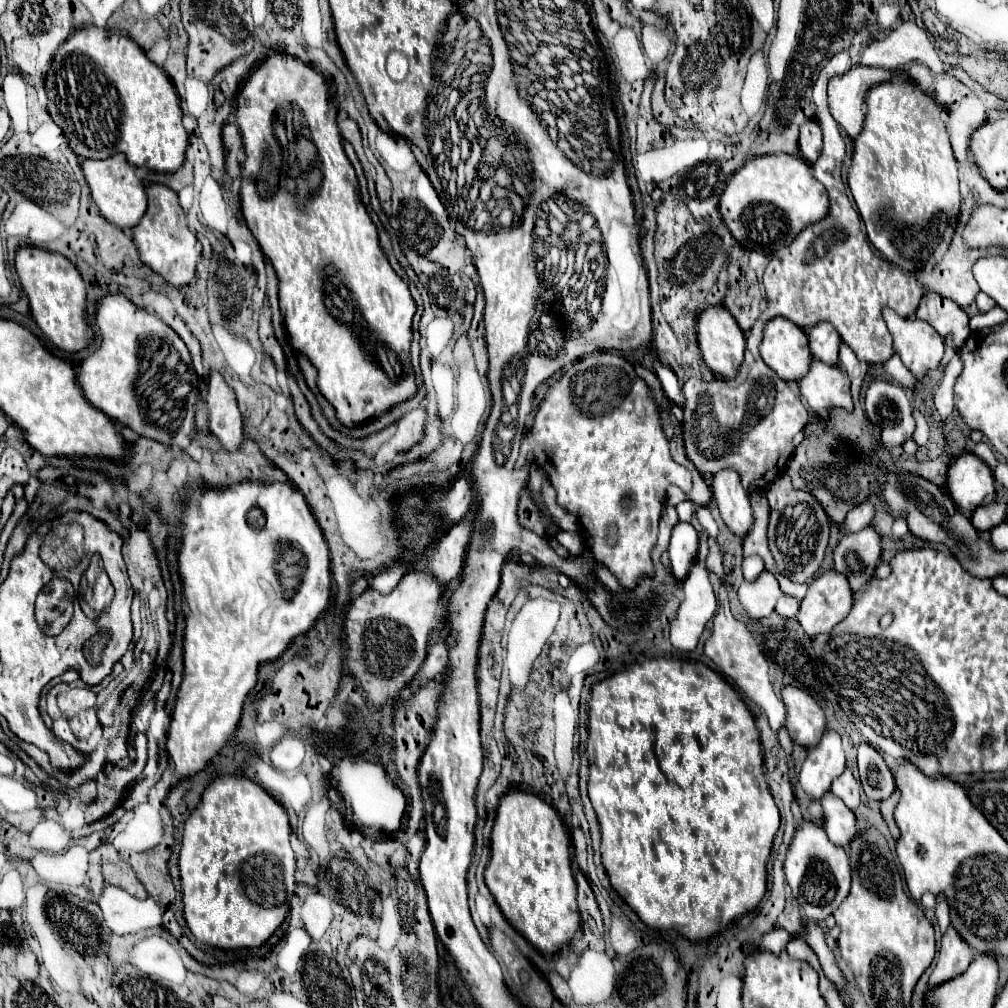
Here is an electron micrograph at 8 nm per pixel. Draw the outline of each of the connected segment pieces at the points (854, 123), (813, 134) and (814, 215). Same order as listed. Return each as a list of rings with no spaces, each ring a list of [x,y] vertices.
[[[852,67],[842,77],[834,77],[828,83],[828,101],[830,101],[830,113],[840,123],[840,127],[856,139],[862,131],[864,123],[864,97],[870,87],[886,81],[904,79],[900,71],[886,71],[878,67]]]
[[[808,121],[800,127],[800,151],[808,163],[814,163],[822,151],[822,129],[818,121]]]
[[[794,155],[754,157],[730,177],[720,197],[720,213],[730,233],[744,249],[758,249],[762,255],[776,253],[786,239],[792,243],[804,227],[820,221],[828,207],[826,187],[814,179],[810,165]]]

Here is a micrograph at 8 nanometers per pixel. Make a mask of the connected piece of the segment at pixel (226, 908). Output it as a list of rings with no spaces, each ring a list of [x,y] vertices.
[[[218,777],[214,779],[202,793],[200,805],[192,811],[188,821],[184,823],[184,837],[182,837],[182,851],[180,851],[180,881],[182,881],[182,895],[184,895],[184,917],[186,923],[196,937],[196,941],[218,947],[218,949],[254,949],[260,947],[284,921],[288,909],[290,909],[290,899],[288,895],[294,895],[294,871],[296,871],[296,857],[290,847],[290,825],[288,825],[288,815],[284,807],[270,797],[260,785],[246,777]]]

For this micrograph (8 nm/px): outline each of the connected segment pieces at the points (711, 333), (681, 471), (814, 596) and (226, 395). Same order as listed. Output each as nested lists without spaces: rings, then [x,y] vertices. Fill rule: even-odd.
[[[708,307],[698,317],[698,345],[704,363],[720,379],[734,379],[744,361],[744,333],[726,307]]]
[[[602,351],[602,353],[590,353],[586,359],[574,363],[574,365],[562,375],[562,379],[558,379],[554,385],[548,387],[548,393],[546,393],[544,401],[540,403],[540,407],[538,407],[538,411],[536,411],[534,427],[532,427],[532,431],[524,437],[524,441],[521,443],[520,456],[516,462],[516,469],[521,469],[528,460],[528,454],[532,453],[532,455],[534,455],[534,461],[536,461],[536,463],[542,463],[542,469],[546,471],[550,483],[554,485],[554,489],[556,489],[556,493],[558,493],[558,503],[560,503],[568,513],[576,515],[576,519],[578,519],[578,523],[580,523],[580,527],[582,527],[582,533],[584,533],[584,545],[592,551],[596,563],[608,567],[610,573],[614,573],[614,575],[618,577],[618,581],[620,581],[624,587],[628,587],[628,589],[634,587],[636,579],[644,579],[644,575],[652,575],[652,571],[654,571],[654,561],[652,561],[650,551],[652,551],[652,547],[654,547],[654,543],[656,543],[658,519],[660,519],[660,513],[662,513],[664,503],[666,503],[666,487],[668,487],[668,485],[676,485],[676,487],[682,487],[684,491],[688,491],[686,487],[692,487],[692,483],[690,483],[690,473],[688,473],[682,465],[678,465],[678,463],[672,461],[670,447],[668,447],[668,439],[666,439],[666,435],[664,435],[664,431],[662,431],[662,421],[658,419],[658,415],[660,415],[660,411],[658,411],[654,399],[650,397],[646,383],[636,375],[634,367],[632,367],[622,355],[606,353],[606,351]],[[642,393],[644,393],[644,417],[640,417],[640,415],[636,413],[636,399],[638,399]],[[610,525],[614,525],[614,527],[618,529],[618,537],[616,537],[616,543],[614,543],[614,545],[608,545],[608,541],[606,541],[606,537],[608,537],[608,527],[610,527]]]
[[[830,569],[808,585],[808,593],[800,603],[798,621],[802,629],[814,639],[838,625],[852,607],[852,591],[848,579]]]
[[[210,373],[208,377],[208,397],[206,405],[210,411],[210,431],[228,451],[238,451],[242,433],[242,415],[236,405],[236,395],[232,387],[224,381],[220,373]]]

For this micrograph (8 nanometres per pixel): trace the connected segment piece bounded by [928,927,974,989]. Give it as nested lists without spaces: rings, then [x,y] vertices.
[[[948,927],[948,931],[942,935],[942,945],[938,953],[936,967],[928,979],[928,989],[934,989],[954,977],[958,977],[974,959],[972,947],[960,939],[960,935],[954,931],[954,927]]]

